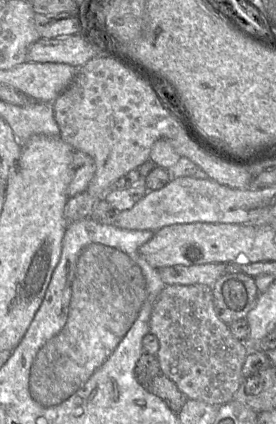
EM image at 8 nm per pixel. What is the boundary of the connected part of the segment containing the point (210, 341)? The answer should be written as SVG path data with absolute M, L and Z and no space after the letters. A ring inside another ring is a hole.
M166 285L153 305L149 327L149 333L155 335L159 341L156 358L160 364L161 374L173 381L187 399L216 406L233 400L243 381L242 366L249 353L249 347L245 342L236 340L228 325L217 317L209 286Z

